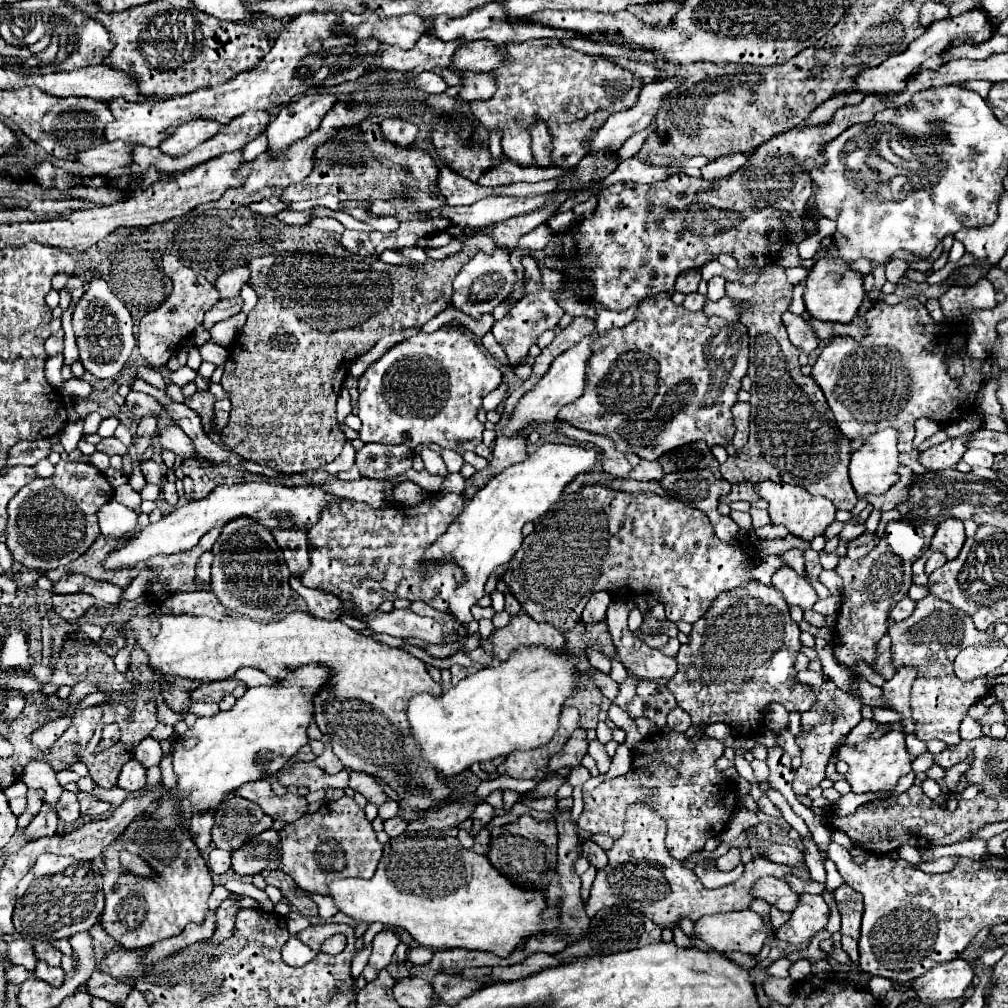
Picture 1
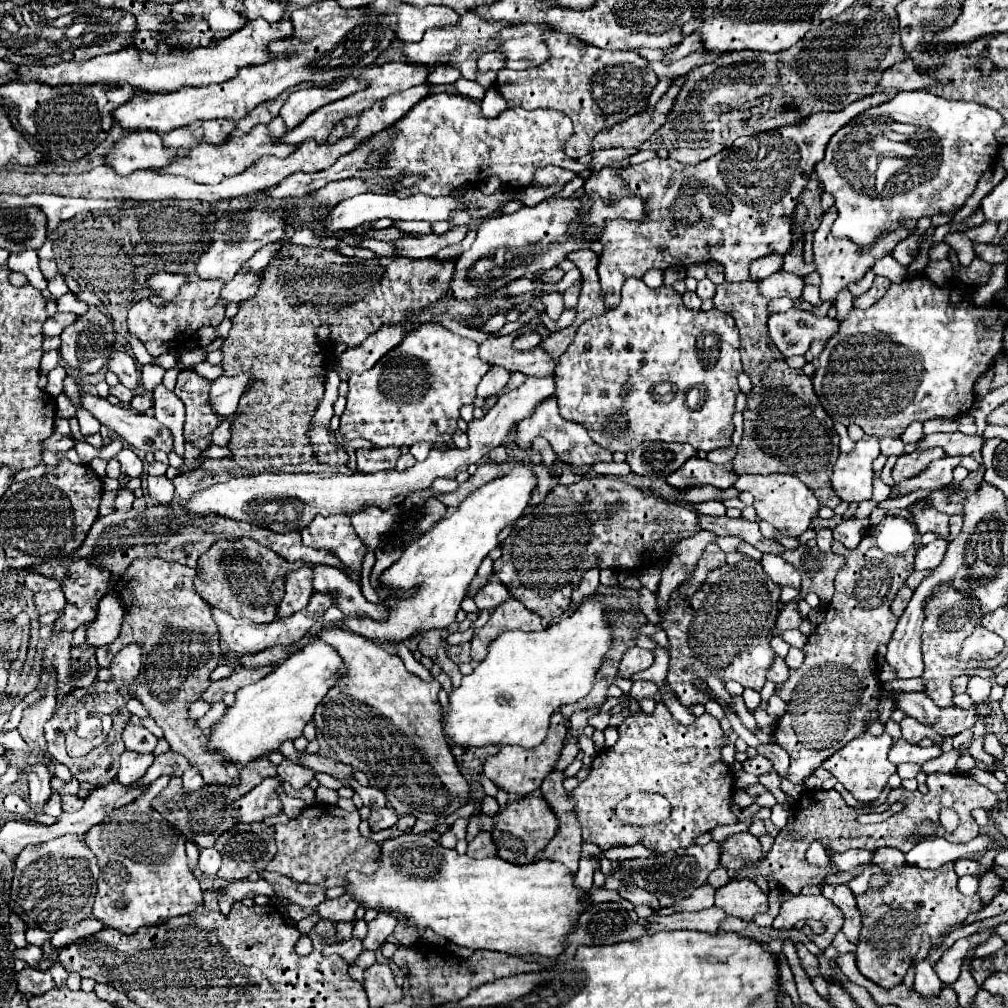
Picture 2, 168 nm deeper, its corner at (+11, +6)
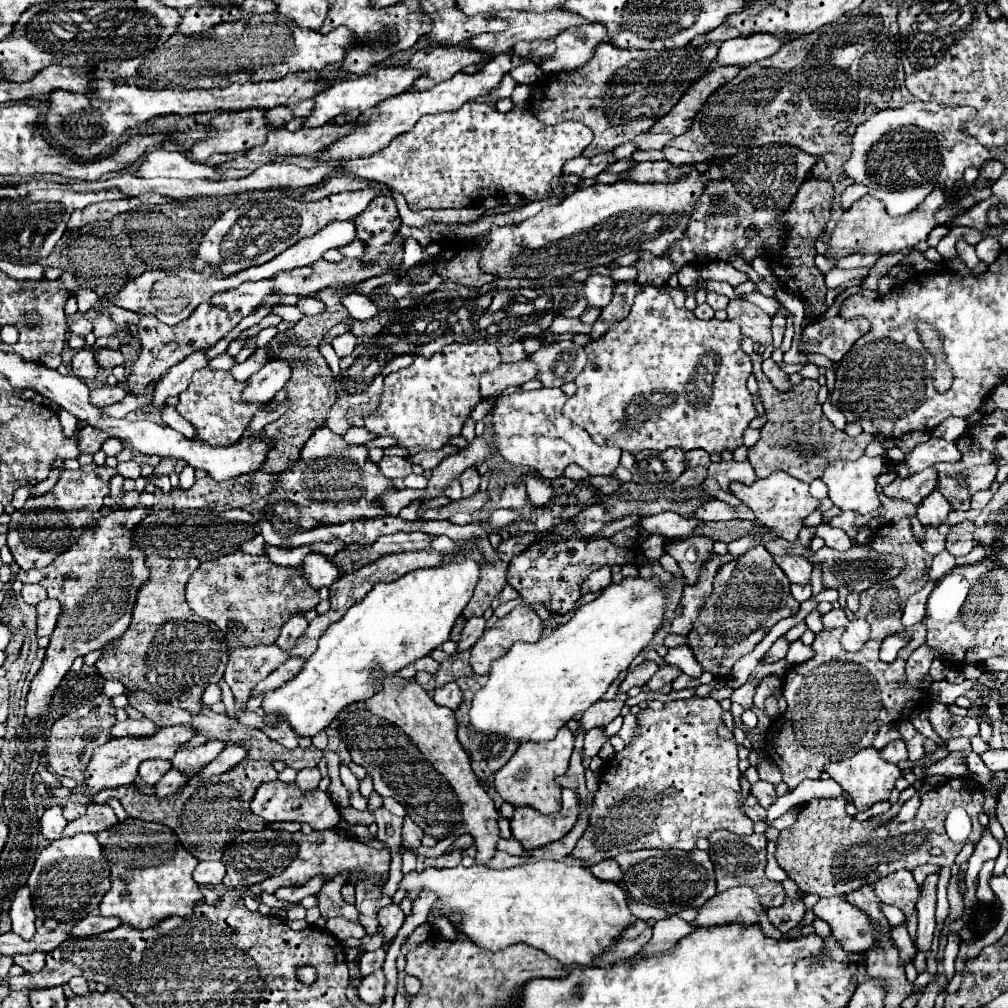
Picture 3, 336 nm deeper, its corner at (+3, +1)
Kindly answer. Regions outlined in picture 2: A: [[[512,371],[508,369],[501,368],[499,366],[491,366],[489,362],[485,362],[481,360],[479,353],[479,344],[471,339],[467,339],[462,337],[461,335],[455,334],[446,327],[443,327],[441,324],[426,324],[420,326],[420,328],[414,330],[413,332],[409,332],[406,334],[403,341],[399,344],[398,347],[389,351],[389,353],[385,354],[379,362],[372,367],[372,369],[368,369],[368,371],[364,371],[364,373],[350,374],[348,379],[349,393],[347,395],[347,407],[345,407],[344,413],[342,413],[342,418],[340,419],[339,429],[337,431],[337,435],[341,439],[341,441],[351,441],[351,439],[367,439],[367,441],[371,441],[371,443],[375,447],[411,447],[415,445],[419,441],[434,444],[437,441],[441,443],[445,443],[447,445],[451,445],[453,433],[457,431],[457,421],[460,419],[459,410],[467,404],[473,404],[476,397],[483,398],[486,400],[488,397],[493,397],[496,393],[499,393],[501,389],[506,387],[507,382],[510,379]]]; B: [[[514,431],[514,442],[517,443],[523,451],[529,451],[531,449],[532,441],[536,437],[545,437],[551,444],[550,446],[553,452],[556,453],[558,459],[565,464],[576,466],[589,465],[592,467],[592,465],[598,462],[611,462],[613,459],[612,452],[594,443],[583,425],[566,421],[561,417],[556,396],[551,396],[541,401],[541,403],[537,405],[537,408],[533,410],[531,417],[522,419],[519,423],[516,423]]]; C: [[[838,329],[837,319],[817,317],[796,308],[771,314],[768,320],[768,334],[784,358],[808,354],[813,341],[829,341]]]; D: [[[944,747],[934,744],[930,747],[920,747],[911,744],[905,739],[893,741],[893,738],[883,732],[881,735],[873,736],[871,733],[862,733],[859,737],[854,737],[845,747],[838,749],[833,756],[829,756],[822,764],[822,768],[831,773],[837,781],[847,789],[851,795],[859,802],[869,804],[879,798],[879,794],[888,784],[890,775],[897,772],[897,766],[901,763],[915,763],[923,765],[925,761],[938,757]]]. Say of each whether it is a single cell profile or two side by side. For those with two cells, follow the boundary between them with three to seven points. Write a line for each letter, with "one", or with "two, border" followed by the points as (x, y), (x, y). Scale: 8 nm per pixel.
A: two, border (492, 366), (478, 382), (475, 389), (477, 396)
B: one
C: one
D: two, border (893, 741), (888, 750), (887, 758), (896, 766)

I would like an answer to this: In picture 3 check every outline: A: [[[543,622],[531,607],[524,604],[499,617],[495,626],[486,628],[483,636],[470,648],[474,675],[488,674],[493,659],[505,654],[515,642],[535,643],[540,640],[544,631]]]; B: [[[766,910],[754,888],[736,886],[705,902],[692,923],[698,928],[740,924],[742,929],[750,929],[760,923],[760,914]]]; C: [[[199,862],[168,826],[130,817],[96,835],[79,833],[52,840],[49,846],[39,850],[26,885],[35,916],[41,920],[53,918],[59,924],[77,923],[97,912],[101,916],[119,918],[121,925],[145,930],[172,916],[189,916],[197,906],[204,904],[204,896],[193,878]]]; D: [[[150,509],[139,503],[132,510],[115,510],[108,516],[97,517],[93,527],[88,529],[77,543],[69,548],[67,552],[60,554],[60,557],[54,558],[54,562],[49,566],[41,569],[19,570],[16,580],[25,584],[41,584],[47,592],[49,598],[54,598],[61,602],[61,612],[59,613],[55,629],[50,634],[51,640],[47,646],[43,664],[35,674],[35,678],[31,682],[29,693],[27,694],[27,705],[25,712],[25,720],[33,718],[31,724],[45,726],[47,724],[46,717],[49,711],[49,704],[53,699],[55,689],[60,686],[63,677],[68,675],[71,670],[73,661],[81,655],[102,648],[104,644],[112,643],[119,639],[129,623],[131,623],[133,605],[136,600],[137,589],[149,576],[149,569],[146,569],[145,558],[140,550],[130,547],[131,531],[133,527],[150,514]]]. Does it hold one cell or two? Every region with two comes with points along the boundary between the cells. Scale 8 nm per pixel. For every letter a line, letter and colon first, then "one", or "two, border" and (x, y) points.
A: one
B: one
C: two, border (96, 835), (101, 853), (109, 867), (110, 882), (110, 886), (98, 904), (97, 911)
D: one

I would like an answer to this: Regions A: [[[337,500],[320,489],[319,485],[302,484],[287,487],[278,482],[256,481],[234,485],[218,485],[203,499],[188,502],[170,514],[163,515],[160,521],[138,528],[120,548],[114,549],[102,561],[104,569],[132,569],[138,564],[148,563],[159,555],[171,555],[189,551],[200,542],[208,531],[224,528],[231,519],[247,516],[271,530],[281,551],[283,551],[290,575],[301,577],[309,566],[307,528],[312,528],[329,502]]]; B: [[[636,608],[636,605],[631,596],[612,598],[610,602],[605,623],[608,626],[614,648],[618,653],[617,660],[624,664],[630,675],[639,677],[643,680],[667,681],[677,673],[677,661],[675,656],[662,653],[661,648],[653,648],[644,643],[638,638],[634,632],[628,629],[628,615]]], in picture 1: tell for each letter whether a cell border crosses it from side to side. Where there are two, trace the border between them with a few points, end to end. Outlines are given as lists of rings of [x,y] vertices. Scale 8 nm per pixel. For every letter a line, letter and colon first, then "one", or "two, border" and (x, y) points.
A: two, border (305, 529), (299, 526), (277, 526), (271, 530)
B: one

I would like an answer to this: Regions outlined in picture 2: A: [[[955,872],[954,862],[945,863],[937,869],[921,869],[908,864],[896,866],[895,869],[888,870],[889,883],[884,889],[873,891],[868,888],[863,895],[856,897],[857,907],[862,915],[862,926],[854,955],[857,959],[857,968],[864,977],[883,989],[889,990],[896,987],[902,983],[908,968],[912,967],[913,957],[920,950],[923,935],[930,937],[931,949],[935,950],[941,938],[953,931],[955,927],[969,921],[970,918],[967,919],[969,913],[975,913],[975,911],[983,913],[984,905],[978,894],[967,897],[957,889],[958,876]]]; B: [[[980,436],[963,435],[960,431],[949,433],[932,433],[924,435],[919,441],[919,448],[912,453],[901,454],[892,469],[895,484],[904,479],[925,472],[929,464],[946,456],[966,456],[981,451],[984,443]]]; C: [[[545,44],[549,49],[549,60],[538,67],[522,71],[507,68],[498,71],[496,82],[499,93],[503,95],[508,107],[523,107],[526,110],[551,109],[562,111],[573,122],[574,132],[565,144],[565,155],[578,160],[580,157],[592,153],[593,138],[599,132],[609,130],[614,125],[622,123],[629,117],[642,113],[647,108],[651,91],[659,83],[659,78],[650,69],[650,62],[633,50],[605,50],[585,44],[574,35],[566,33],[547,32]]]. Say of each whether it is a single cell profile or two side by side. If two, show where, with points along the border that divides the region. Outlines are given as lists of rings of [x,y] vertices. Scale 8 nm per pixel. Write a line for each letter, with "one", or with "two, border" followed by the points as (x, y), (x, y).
A: one
B: two, border (918, 449), (924, 450), (926, 448), (939, 447), (946, 455)
C: one

